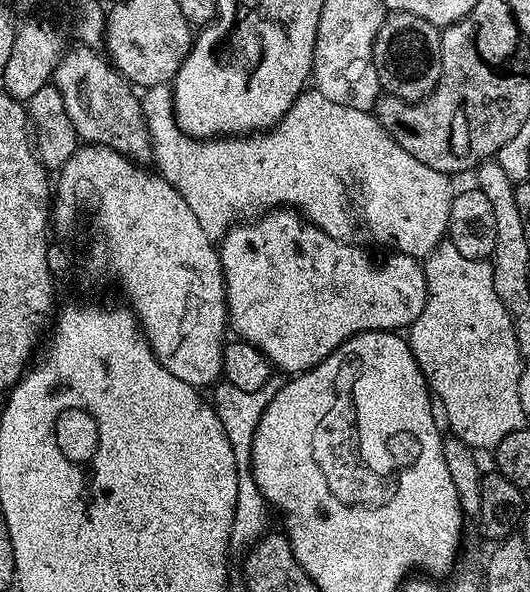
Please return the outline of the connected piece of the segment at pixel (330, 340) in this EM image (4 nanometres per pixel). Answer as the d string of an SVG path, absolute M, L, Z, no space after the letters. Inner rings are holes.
M275 209L259 214L253 221L242 221L230 228L225 237L220 241L220 254L222 257L222 272L226 282L226 314L229 326L239 340L243 343L251 343L275 368L287 371L287 376L293 377L301 372L310 371L320 361L324 361L344 341L348 341L353 335L359 335L365 331L393 331L401 332L408 329L420 317L420 313L426 304L426 272L419 260L410 255L390 253L383 263L374 264L358 247L349 247L349 242L333 239L328 233L317 229L305 231L302 228L304 219L297 210Z

